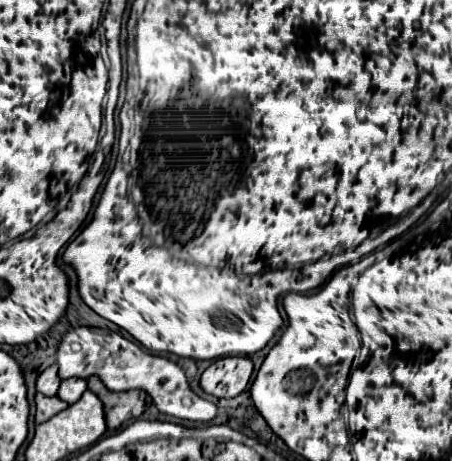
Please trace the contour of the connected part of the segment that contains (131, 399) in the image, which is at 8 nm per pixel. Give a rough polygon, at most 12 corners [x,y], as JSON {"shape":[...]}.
{"shape":[[98,377],[88,389],[104,405],[108,429],[120,429],[146,409],[144,391],[114,393]]}

